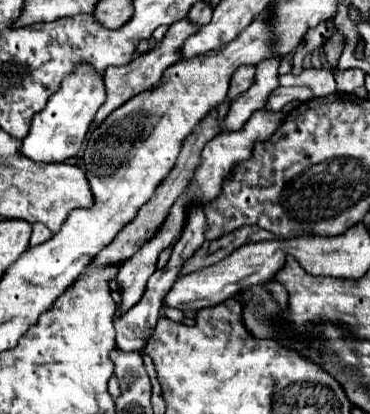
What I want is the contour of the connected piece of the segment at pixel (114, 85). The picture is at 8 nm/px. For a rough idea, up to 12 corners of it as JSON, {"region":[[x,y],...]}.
{"region":[[175,22],[161,42],[103,74],[107,100],[99,126],[115,108],[153,88],[195,26]]}

